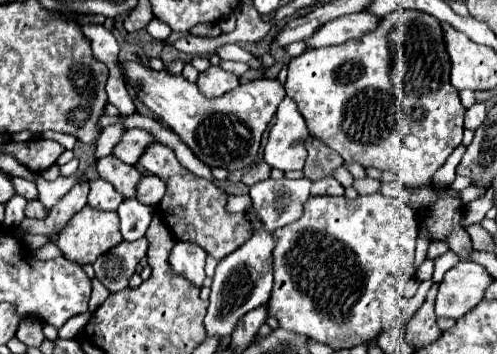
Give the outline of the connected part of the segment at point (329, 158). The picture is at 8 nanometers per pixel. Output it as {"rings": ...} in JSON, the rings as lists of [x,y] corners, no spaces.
{"rings":[[[310,135],[310,141],[306,141],[306,149],[308,149],[308,159],[304,165],[304,177],[312,181],[332,175],[332,171],[344,163],[342,157],[334,153],[334,149],[326,147],[322,141],[318,141],[312,135]]]}

